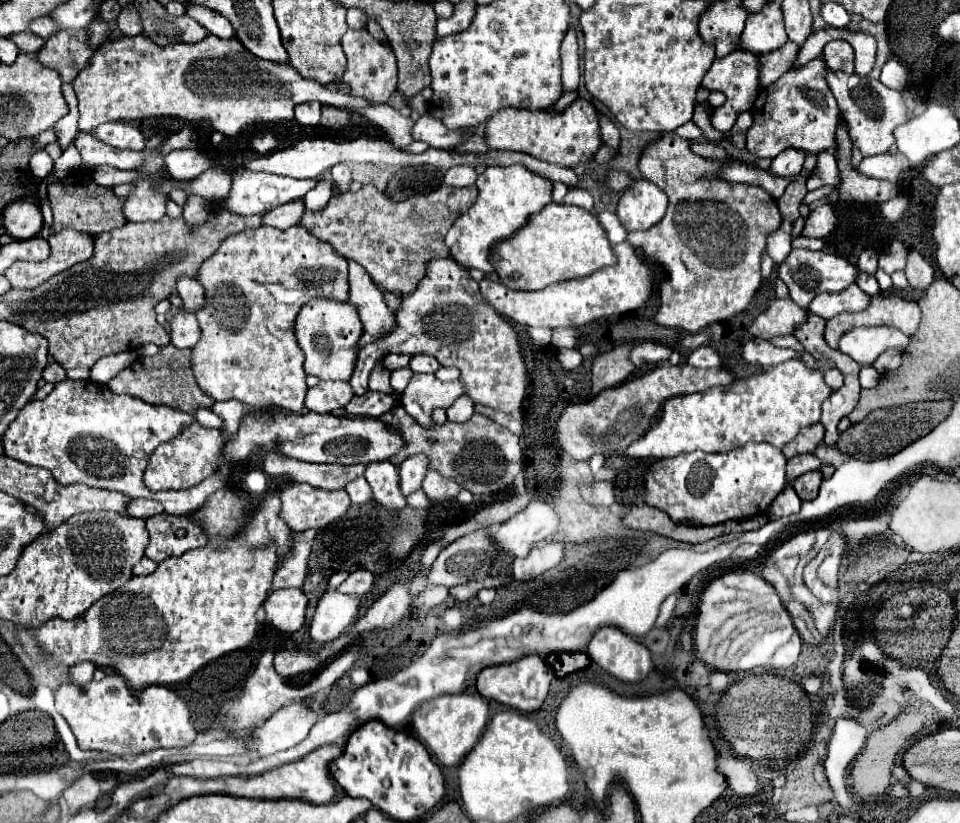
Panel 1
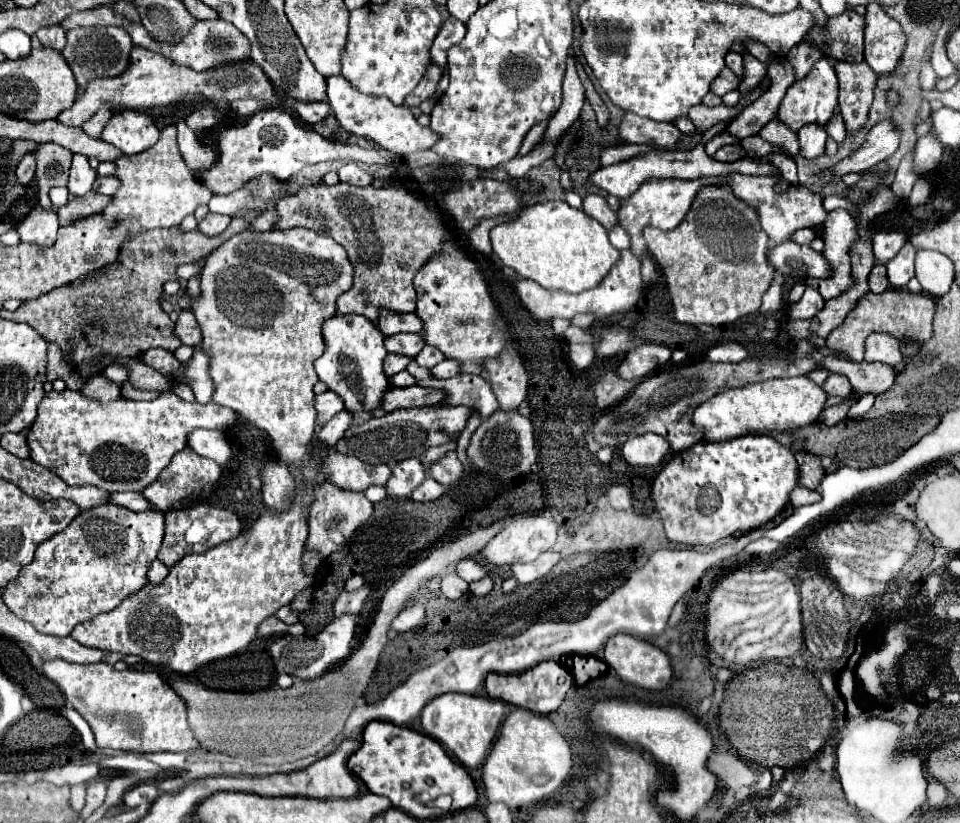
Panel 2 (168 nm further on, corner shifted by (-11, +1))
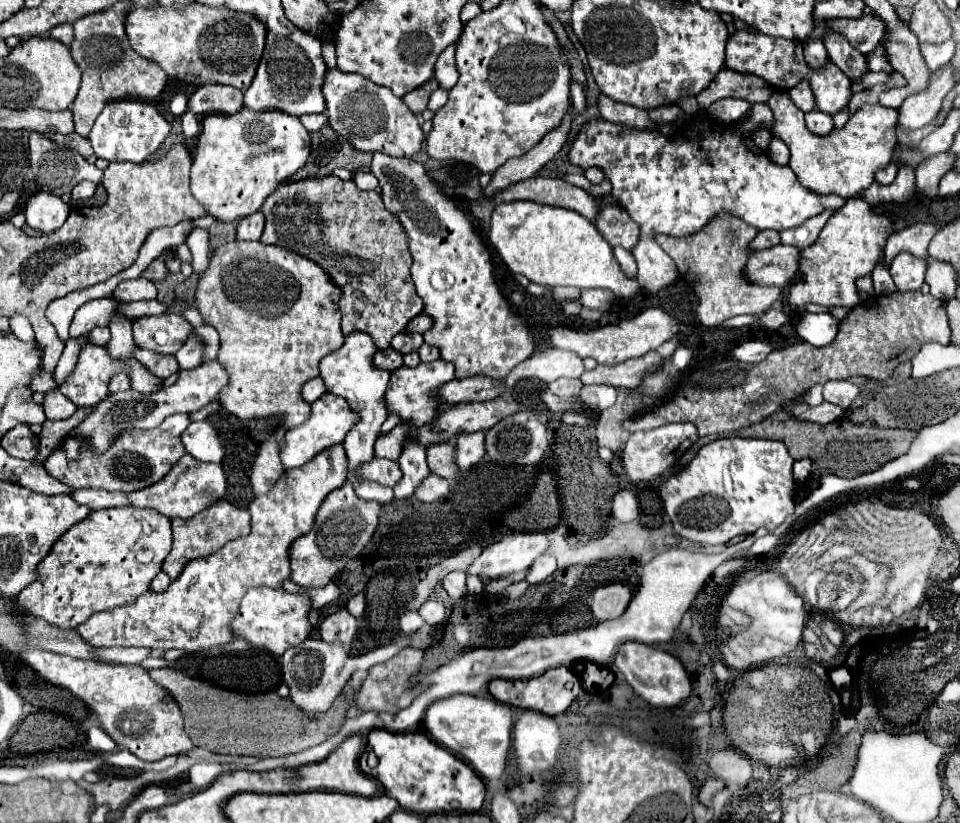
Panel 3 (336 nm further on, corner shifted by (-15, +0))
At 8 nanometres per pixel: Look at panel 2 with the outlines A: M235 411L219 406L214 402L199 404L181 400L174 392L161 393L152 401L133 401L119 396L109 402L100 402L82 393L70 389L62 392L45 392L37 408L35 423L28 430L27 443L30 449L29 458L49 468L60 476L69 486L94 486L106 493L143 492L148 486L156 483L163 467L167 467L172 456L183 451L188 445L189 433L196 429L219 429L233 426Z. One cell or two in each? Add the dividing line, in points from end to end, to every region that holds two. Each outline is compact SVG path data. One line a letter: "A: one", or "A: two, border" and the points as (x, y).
A: one

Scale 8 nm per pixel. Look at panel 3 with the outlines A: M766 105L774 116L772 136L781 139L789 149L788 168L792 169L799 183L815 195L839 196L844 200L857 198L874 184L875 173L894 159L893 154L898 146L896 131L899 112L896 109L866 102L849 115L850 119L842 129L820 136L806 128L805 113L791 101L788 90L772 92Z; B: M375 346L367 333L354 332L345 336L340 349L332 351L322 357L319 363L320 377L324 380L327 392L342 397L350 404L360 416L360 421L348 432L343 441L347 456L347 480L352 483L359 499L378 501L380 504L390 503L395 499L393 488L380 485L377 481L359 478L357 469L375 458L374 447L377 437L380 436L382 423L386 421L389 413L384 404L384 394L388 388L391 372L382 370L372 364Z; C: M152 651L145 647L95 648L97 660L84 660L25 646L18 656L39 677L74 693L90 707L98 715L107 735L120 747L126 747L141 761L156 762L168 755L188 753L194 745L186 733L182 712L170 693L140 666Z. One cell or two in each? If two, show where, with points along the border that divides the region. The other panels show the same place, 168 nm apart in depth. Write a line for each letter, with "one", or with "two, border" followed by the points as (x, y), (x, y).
A: one
B: one
C: two, border (97, 660), (100, 659), (111, 663), (139, 664)

